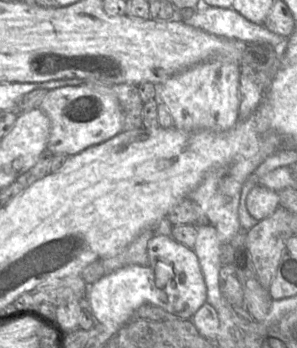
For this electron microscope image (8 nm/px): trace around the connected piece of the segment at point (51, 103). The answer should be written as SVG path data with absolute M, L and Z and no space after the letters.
M87 85L63 86L47 92L40 105L50 121L48 149L55 153L78 154L103 143L124 130L125 115L112 88Z

